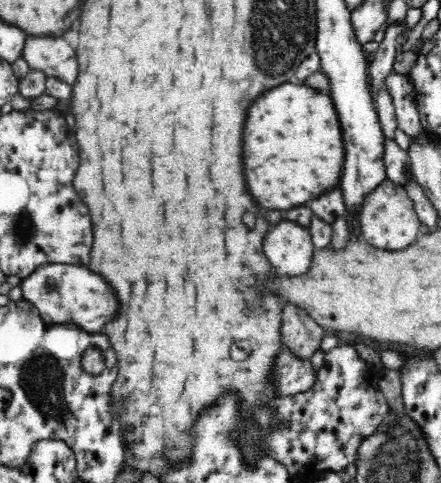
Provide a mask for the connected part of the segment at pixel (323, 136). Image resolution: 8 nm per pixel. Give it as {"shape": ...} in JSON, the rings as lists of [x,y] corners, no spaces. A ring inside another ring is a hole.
{"shape":[[[290,82],[264,92],[252,102],[244,124],[242,166],[250,194],[262,208],[288,210],[338,184],[344,146],[336,114],[330,95]]]}

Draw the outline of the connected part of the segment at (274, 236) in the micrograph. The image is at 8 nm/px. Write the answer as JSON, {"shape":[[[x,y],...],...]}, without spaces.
{"shape":[[[280,220],[264,236],[264,254],[284,276],[308,272],[314,248],[308,228],[292,220]]]}

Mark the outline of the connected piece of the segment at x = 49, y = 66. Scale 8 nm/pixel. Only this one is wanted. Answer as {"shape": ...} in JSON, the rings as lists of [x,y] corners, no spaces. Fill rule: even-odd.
{"shape":[[[56,34],[28,36],[22,52],[30,68],[40,69],[46,76],[54,76],[73,88],[79,66],[74,48]]]}

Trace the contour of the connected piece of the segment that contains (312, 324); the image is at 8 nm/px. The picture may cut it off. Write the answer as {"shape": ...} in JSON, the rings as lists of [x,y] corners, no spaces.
{"shape":[[[284,303],[280,318],[280,344],[298,359],[309,360],[327,334],[304,310]]]}

